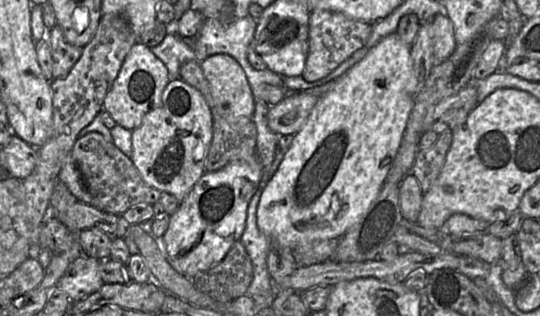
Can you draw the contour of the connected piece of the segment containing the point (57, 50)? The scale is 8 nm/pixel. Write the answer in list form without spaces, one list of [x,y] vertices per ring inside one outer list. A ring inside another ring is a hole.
[[[58,25],[47,30],[46,38],[50,44],[53,58],[53,78],[64,77],[81,57],[83,47],[69,44]]]

